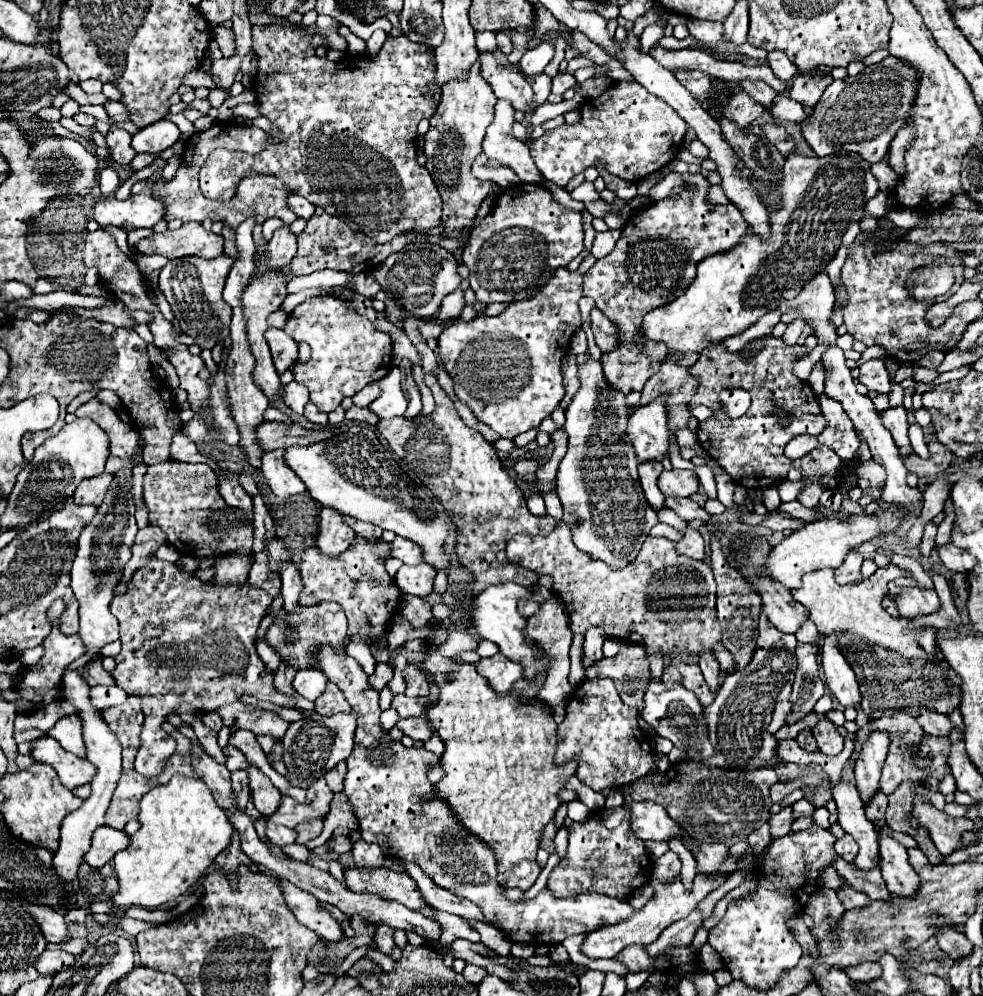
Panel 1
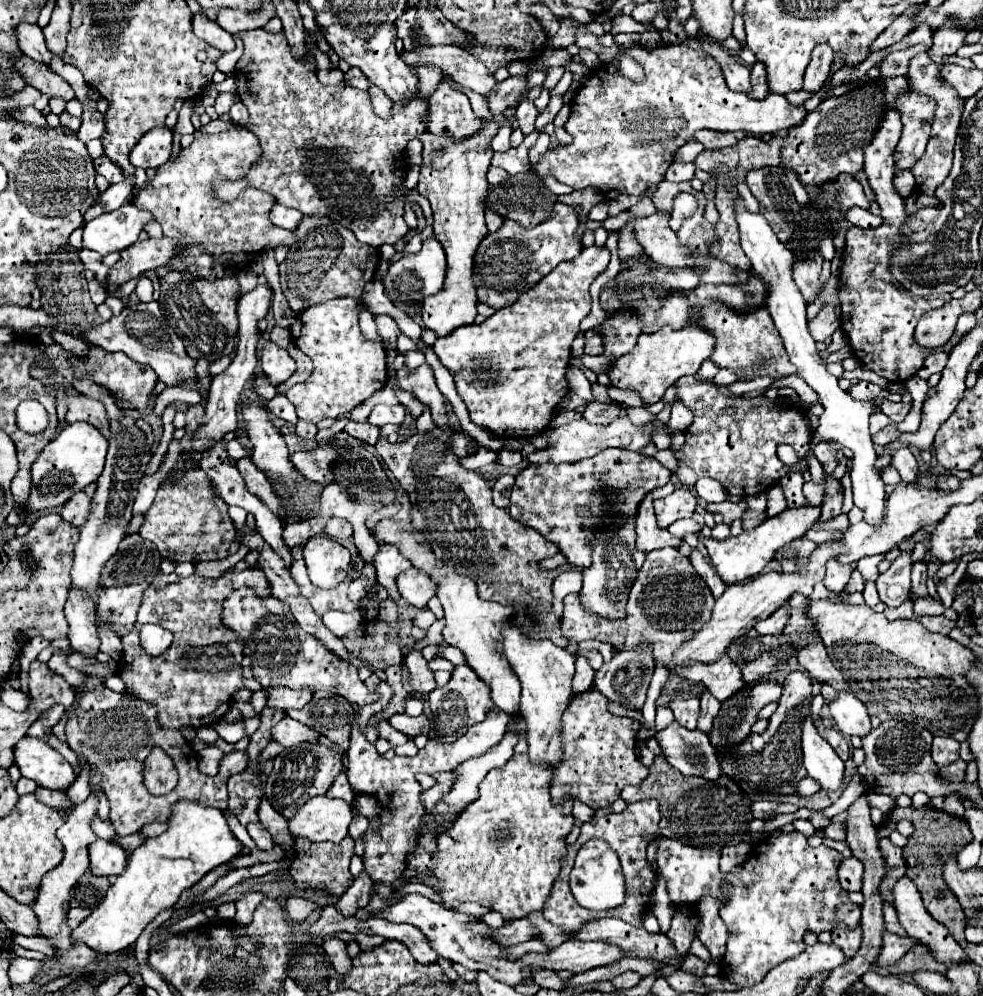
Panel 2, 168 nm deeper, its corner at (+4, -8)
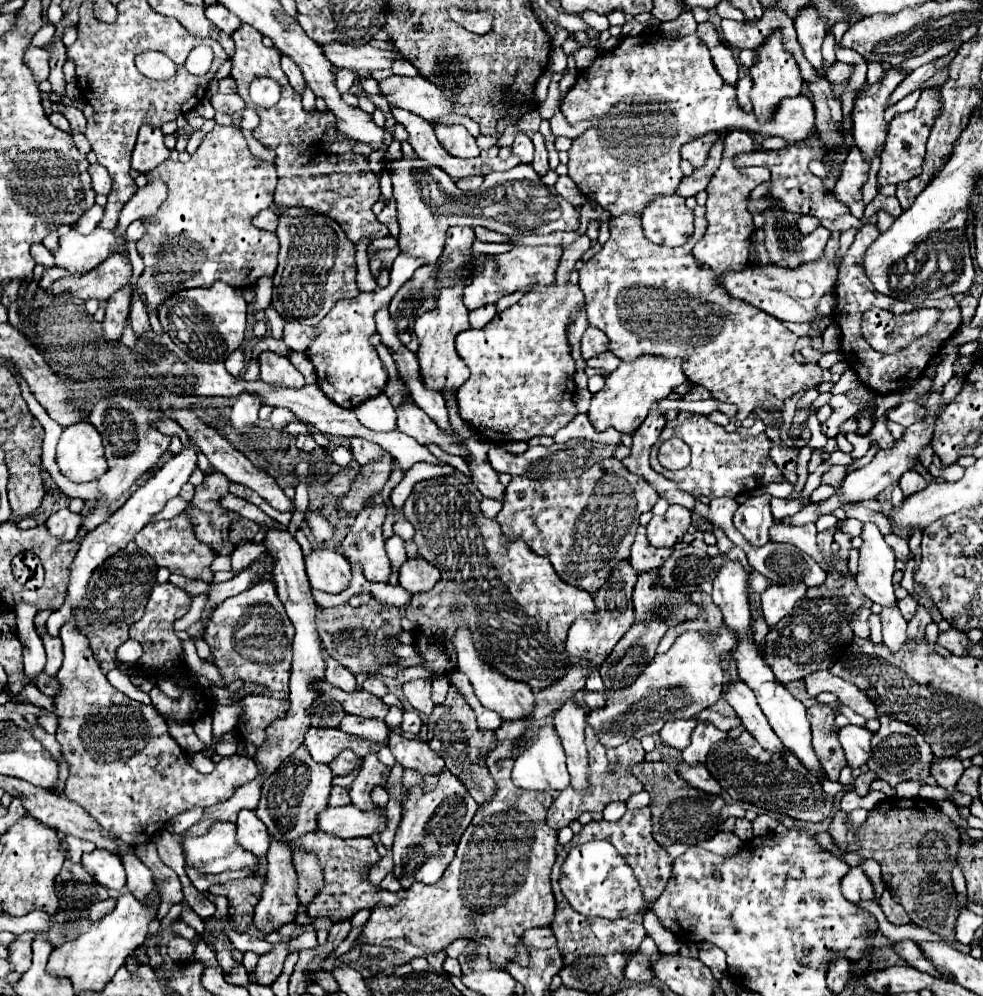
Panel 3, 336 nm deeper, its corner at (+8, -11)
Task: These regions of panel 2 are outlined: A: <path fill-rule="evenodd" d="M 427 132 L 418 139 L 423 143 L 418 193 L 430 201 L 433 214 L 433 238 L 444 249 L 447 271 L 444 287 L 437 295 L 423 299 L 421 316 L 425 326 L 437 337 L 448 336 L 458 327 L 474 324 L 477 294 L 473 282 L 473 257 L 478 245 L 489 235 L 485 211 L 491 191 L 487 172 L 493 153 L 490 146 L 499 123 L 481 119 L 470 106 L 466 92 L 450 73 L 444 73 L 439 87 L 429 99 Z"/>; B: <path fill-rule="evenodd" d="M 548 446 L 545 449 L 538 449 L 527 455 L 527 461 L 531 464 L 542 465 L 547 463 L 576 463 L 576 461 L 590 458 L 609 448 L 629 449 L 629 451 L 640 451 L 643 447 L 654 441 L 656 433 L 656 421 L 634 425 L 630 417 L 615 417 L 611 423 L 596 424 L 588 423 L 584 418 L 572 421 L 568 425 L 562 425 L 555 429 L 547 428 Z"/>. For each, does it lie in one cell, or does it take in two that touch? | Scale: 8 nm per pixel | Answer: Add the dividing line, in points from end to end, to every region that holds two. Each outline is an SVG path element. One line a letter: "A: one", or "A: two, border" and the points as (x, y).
A: two, border (482, 119), (477, 130), (458, 140), (447, 132), (438, 134), (427, 132)
B: one

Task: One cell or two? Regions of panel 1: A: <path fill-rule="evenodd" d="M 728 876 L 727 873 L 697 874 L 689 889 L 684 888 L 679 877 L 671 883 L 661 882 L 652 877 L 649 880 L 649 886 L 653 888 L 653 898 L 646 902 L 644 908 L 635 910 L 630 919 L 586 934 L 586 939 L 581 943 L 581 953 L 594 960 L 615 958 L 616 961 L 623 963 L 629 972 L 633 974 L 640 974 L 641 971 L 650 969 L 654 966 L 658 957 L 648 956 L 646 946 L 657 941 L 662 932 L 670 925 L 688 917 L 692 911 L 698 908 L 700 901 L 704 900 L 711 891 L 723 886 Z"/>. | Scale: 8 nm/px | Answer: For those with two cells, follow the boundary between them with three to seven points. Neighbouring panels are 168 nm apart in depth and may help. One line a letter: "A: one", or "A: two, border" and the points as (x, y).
A: two, border (645, 946), (643, 944), (626, 946), (615, 958)

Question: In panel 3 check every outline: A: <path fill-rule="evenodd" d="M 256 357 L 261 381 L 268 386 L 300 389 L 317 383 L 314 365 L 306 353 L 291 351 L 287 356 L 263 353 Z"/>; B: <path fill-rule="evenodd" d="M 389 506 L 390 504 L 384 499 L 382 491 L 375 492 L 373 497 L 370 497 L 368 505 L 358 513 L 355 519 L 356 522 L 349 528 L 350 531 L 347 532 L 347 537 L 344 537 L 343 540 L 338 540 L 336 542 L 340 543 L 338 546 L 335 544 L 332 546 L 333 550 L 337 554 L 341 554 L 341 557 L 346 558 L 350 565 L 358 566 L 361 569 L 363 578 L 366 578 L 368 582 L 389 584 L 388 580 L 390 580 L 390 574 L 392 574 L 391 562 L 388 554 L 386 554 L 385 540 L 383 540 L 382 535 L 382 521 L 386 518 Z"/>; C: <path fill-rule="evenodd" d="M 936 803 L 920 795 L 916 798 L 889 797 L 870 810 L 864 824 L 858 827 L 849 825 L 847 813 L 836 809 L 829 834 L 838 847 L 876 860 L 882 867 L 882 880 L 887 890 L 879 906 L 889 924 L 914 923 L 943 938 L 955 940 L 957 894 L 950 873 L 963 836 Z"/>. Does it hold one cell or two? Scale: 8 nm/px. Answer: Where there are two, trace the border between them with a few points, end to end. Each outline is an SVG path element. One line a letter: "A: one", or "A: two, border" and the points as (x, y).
A: two, border (287, 356), (287, 359), (304, 378), (306, 384)
B: one
C: two, border (888, 890), (891, 897), (903, 908), (911, 922)

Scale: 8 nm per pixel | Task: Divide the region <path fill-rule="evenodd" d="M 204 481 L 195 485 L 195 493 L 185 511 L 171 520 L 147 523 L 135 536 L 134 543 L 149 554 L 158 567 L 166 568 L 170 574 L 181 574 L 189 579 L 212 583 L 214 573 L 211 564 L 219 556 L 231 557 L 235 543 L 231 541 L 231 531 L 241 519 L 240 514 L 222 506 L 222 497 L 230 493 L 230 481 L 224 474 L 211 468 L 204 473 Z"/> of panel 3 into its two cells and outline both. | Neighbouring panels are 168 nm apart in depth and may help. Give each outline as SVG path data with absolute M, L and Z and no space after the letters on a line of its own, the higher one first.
M213 468L205 472L204 476L204 481L201 481L199 485L195 485L194 497L187 504L188 507L185 511L197 541L207 545L216 557L231 557L235 549L235 543L231 541L231 531L233 531L234 526L238 524L241 517L240 514L224 508L221 503L222 497L230 493L230 490L228 490L230 481L224 477L224 474Z
M186 511L181 512L171 520L159 521L156 523L147 523L133 540L140 550L149 554L156 562L158 567L166 568L170 574L181 574L189 579L202 580L206 584L212 583L214 573L211 570L211 564L216 558L211 549L203 542L197 541L193 534L193 528L188 520Z

